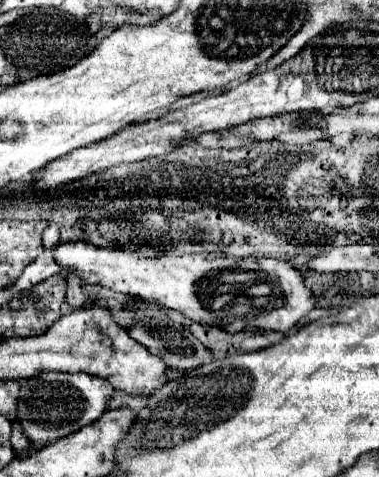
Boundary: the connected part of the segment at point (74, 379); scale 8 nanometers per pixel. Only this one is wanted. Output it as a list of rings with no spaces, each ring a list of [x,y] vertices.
[[[42,373],[34,379],[22,381],[18,417],[24,435],[30,443],[42,447],[44,443],[54,443],[60,437],[76,433],[78,429],[94,423],[106,411],[110,395],[114,395],[114,389],[106,379],[86,373]]]

